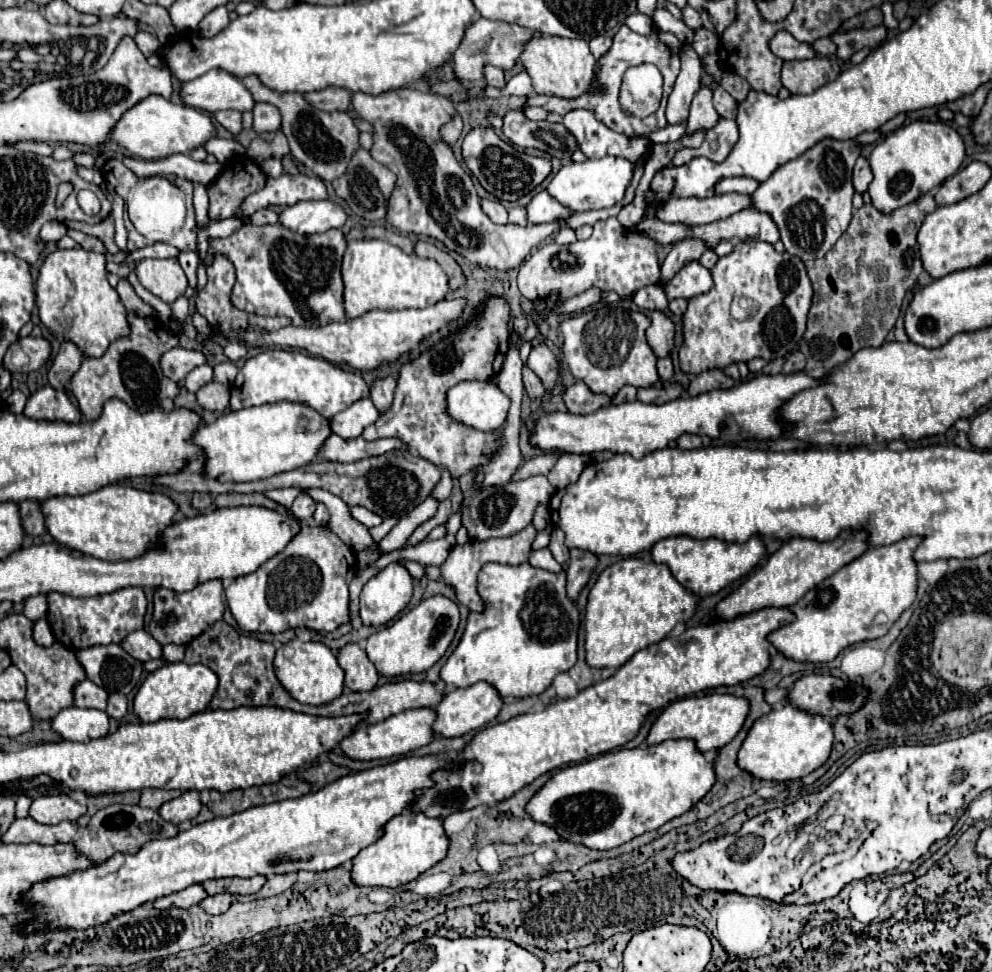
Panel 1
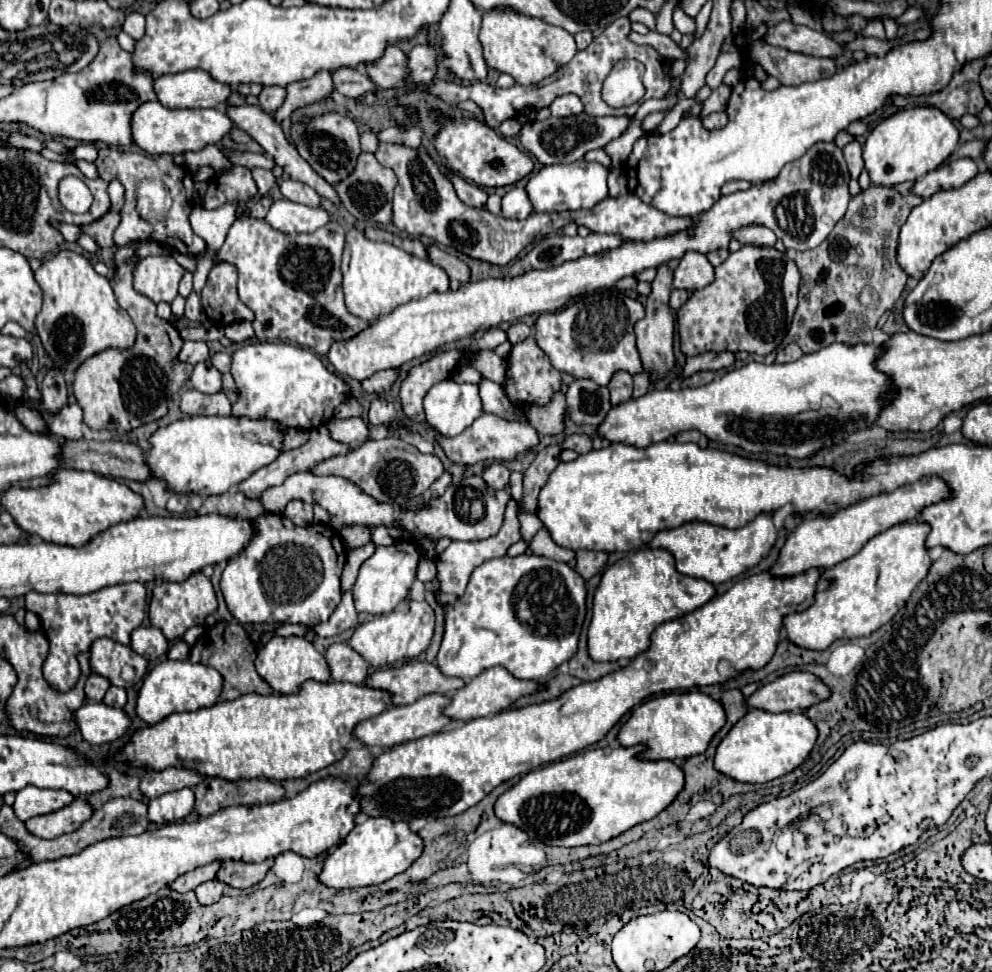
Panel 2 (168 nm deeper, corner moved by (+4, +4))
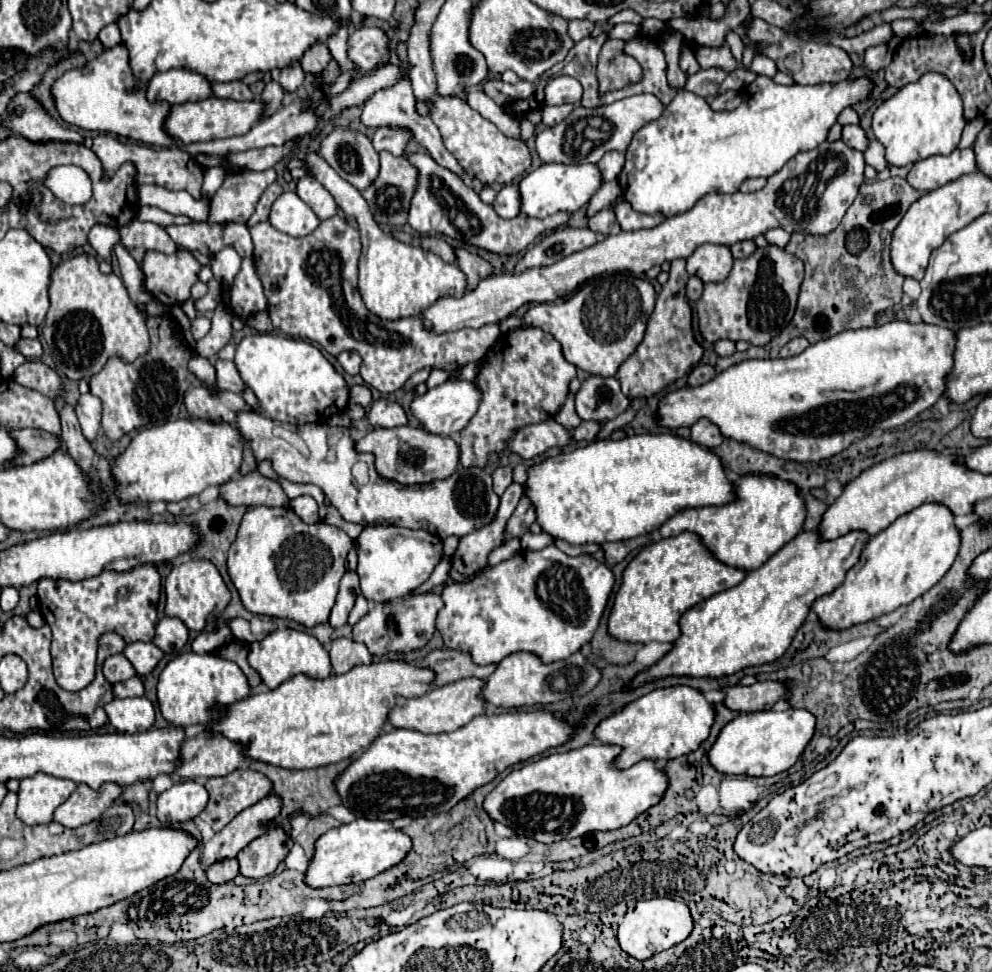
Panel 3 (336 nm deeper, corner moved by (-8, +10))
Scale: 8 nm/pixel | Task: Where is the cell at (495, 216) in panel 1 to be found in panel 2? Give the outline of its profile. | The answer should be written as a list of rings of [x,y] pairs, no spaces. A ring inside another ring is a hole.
[[[442,166],[442,172],[450,178],[454,190],[456,190],[456,196],[466,204],[466,206],[474,206],[474,208],[482,208],[482,204],[486,202],[486,192],[480,190],[476,184],[470,184],[466,182],[464,178],[460,178],[458,174],[454,174],[452,170],[448,170],[446,166]]]

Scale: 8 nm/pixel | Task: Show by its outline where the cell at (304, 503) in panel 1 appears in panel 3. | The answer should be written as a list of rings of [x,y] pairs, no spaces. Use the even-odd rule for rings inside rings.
[[[298,496],[290,500],[290,508],[306,522],[306,524],[316,524],[318,518],[318,502],[312,496]]]

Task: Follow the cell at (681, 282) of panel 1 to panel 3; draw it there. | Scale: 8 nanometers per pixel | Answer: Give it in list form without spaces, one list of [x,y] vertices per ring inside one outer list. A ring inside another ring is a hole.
[[[702,244],[688,258],[688,274],[698,276],[702,282],[722,282],[732,270],[732,254],[728,246]]]

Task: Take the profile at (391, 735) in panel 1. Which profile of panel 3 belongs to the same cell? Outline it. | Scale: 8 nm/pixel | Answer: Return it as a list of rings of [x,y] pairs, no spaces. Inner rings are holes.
[[[464,678],[440,688],[432,688],[420,698],[402,698],[402,702],[398,702],[388,712],[388,722],[394,728],[418,730],[424,734],[440,734],[440,732],[458,730],[460,726],[468,724],[474,716],[480,716],[484,712],[484,702],[478,698],[482,686],[484,686],[484,680]]]

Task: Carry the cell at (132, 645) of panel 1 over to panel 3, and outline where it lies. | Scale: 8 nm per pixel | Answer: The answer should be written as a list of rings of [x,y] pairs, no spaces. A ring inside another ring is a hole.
[[[162,618],[156,624],[156,636],[152,640],[162,652],[172,654],[180,652],[188,642],[188,628],[180,622],[180,618]]]

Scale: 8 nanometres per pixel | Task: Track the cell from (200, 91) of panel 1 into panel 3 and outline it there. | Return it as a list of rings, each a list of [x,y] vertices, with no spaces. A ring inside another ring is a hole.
[[[174,68],[156,74],[148,84],[148,100],[166,100],[168,104],[198,102],[212,96],[212,82],[198,72]]]

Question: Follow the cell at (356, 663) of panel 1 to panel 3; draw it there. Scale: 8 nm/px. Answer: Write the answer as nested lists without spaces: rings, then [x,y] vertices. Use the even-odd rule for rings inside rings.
[[[336,638],[332,642],[330,660],[332,660],[332,668],[336,674],[346,674],[354,666],[370,664],[372,654],[362,642],[354,642],[352,638]]]

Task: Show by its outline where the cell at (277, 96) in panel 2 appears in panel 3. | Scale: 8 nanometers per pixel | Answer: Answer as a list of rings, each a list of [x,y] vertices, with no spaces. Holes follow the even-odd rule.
[[[294,64],[290,68],[272,70],[272,80],[278,82],[284,88],[284,92],[296,92],[304,82],[304,72],[302,72],[300,64]]]

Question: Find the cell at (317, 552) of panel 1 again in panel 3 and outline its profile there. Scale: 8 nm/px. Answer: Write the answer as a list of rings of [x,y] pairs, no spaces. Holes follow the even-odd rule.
[[[256,506],[244,514],[238,536],[230,546],[228,574],[248,612],[288,618],[312,628],[328,622],[352,546],[352,538],[336,526],[326,522],[306,524],[290,508]]]

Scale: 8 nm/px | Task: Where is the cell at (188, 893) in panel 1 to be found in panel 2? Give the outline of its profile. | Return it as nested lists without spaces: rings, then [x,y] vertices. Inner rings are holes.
[[[214,860],[214,862],[206,864],[206,866],[200,866],[200,868],[196,868],[196,870],[192,870],[192,872],[186,872],[186,874],[178,876],[178,878],[170,884],[170,888],[176,890],[176,892],[194,890],[198,884],[202,884],[202,882],[206,882],[206,880],[212,880],[212,878],[216,876],[216,872],[218,872],[220,866],[222,866],[222,862],[220,862],[220,860]]]

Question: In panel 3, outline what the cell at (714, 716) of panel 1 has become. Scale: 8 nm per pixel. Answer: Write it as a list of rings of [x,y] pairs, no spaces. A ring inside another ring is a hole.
[[[690,686],[658,688],[650,694],[630,702],[620,714],[604,720],[596,728],[596,738],[606,744],[622,746],[622,754],[616,758],[616,768],[630,768],[636,762],[648,760],[672,760],[682,754],[690,754],[700,748],[700,742],[708,738],[716,710],[704,694]]]

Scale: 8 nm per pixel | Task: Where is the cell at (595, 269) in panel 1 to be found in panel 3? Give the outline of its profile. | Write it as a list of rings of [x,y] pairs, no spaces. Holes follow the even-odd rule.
[[[570,226],[558,228],[524,254],[518,260],[514,272],[520,274],[534,266],[538,266],[538,268],[550,266],[574,252],[580,252],[588,246],[594,246],[596,242],[602,242],[604,238],[606,238],[604,234],[596,234],[590,228],[570,228]]]

